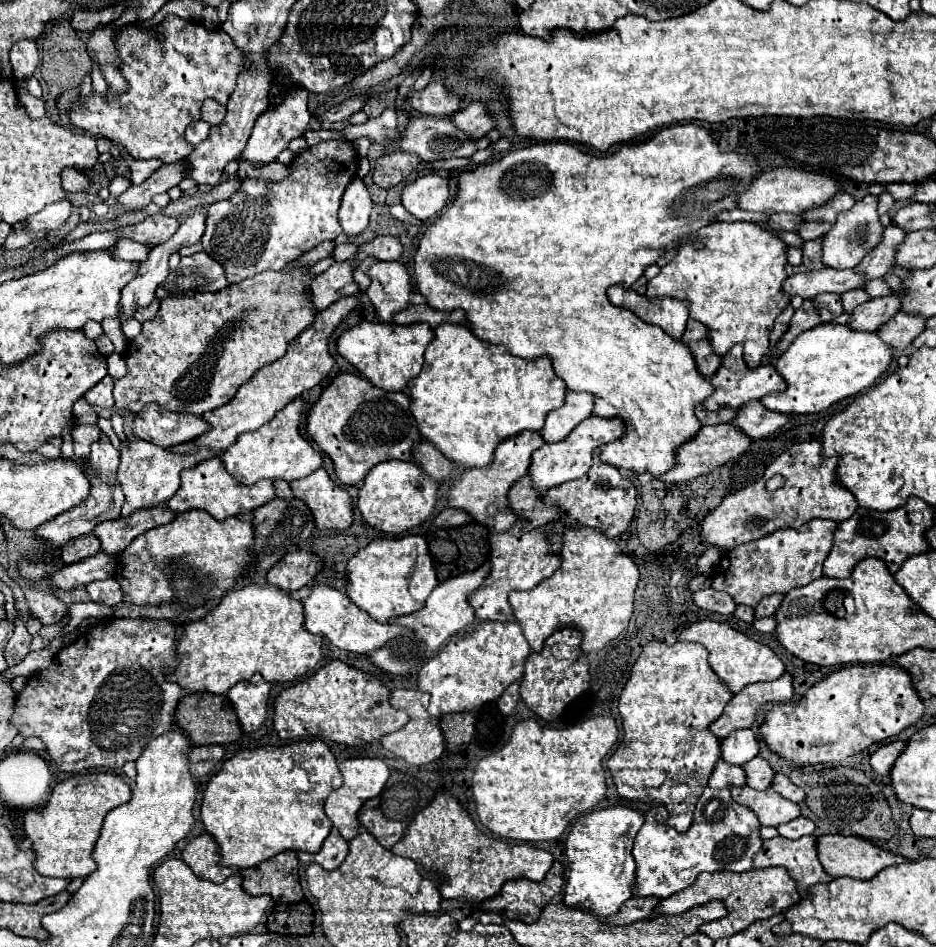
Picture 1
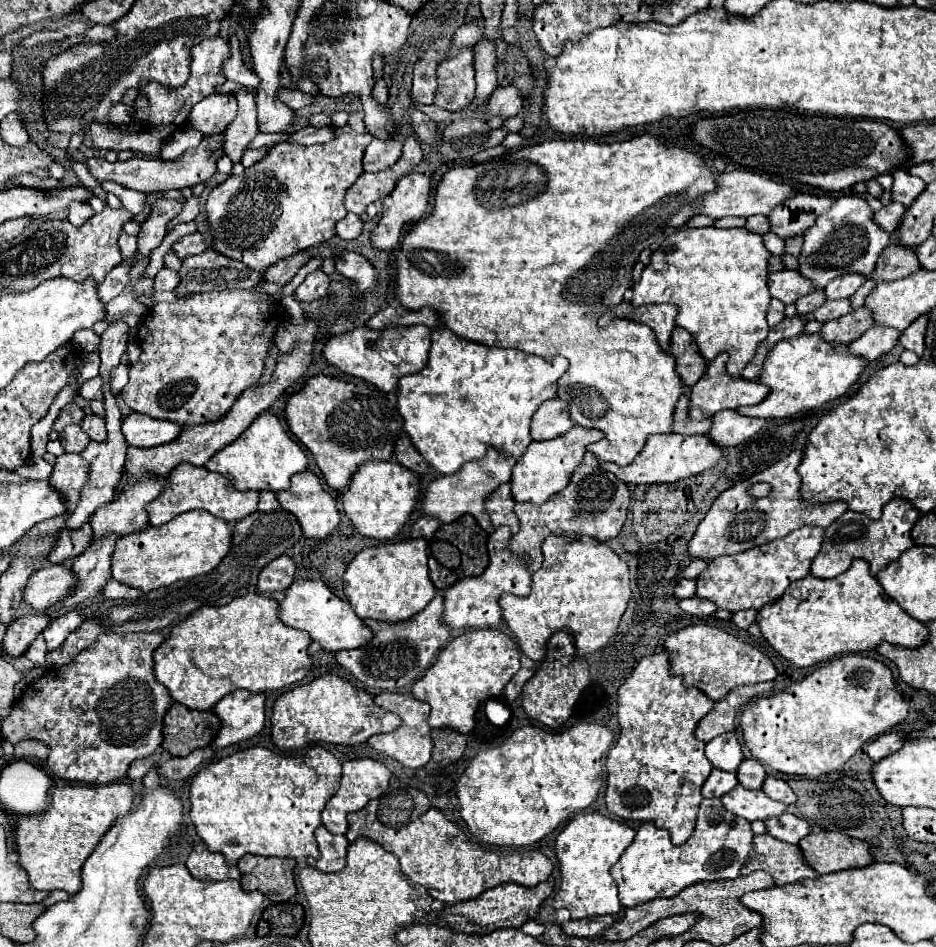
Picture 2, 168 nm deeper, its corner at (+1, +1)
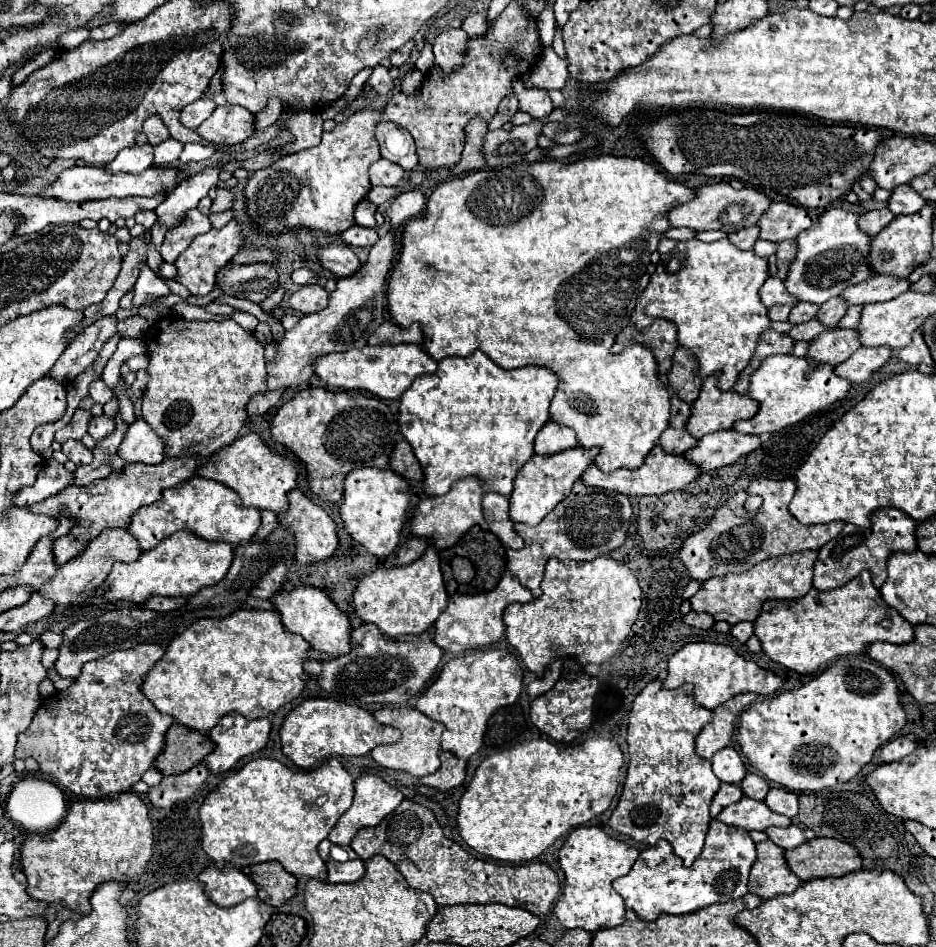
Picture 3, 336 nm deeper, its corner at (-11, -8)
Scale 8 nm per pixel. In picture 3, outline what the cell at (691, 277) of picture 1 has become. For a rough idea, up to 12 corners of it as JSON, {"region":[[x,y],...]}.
{"region":[[728,239],[656,263],[634,325],[676,323],[730,391],[770,329],[768,261]]}

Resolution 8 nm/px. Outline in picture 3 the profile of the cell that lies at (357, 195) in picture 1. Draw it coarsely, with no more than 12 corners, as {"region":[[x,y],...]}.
{"region":[[352,225],[340,239],[352,247],[378,241],[376,229]]}

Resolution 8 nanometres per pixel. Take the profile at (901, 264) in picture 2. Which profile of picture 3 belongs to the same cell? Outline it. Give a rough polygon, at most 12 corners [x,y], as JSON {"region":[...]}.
{"region":[[874,275],[840,297],[848,305],[882,303],[910,289],[908,279]]}

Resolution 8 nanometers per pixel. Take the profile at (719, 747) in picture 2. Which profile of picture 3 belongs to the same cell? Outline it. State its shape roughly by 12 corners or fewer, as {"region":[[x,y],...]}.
{"region":[[732,747],[714,753],[712,771],[722,783],[746,777],[744,761]]}

